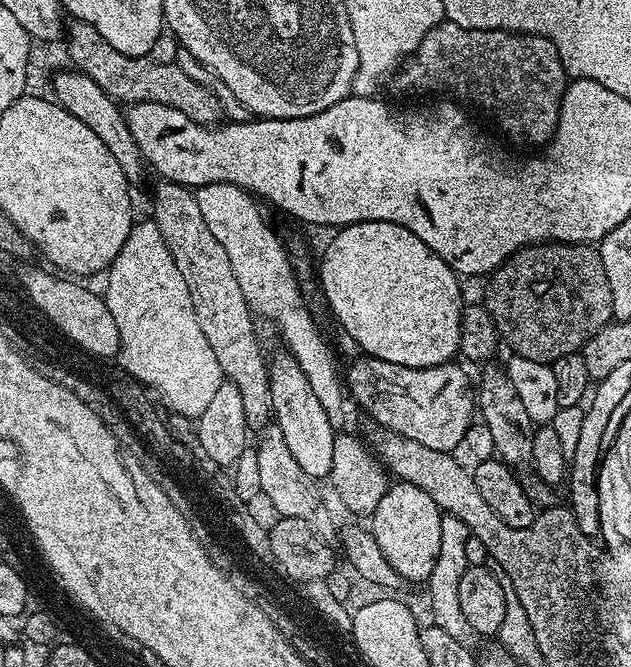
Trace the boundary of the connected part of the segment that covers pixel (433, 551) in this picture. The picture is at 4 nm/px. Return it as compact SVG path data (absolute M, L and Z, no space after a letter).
M403 482L393 483L382 494L382 502L370 513L370 530L386 554L386 562L394 566L401 581L420 580L427 582L438 562L438 546L442 546L442 513L440 507L418 486Z

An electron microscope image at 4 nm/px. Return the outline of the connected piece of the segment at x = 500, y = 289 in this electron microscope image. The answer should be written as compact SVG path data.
M545 242L520 248L487 277L486 283L488 289L484 292L482 303L490 318L494 318L501 341L509 344L513 353L534 362L552 365L558 358L566 358L566 354L580 352L584 344L598 334L598 330L614 320L610 282L606 282L606 270L599 251L590 244Z

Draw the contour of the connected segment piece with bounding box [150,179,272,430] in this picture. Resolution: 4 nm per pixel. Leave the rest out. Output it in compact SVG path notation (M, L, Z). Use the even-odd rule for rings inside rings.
M166 179L159 183L152 192L151 219L155 220L158 230L162 230L162 238L166 238L166 246L170 246L174 266L178 266L186 281L190 302L194 302L194 314L198 314L198 326L202 326L202 334L206 334L206 342L210 342L210 350L214 350L214 358L218 358L223 379L238 386L238 394L242 394L242 407L249 429L263 429L272 420L268 360L256 337L257 321L248 308L242 286L238 286L238 278L234 278L234 269L230 267L230 254L226 254L218 238L214 238L206 227L195 191Z

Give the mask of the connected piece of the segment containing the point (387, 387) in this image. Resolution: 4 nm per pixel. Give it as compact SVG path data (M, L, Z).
M367 354L357 355L357 360L346 372L346 392L352 396L377 420L381 429L397 432L406 438L414 438L414 442L422 442L422 446L430 446L430 450L442 450L455 453L456 447L464 440L468 427L474 420L474 388L468 385L468 376L456 365L456 362L411 368L398 366L394 362L382 362L382 358L374 358Z

